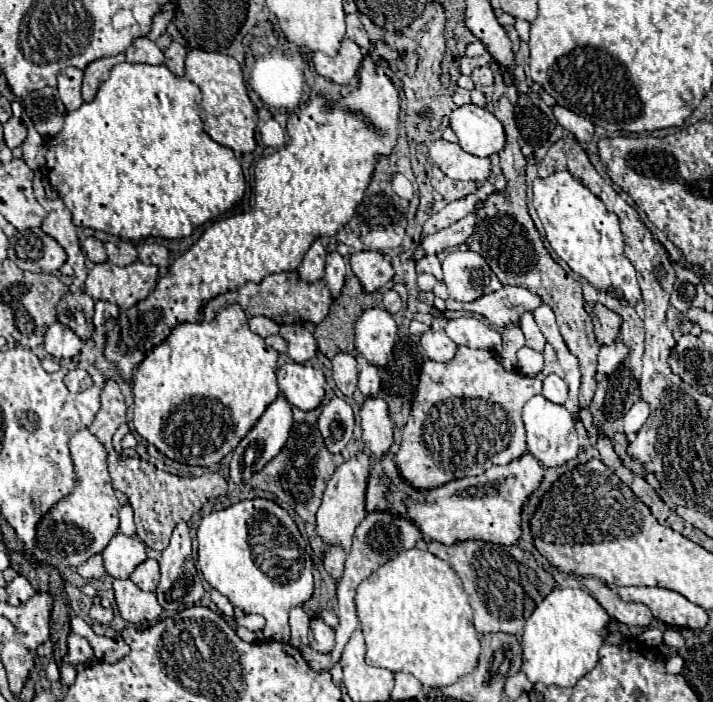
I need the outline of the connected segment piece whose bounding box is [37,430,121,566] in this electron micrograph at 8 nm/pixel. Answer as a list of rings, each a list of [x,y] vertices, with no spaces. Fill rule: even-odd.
[[[79,430],[69,440],[69,450],[75,468],[75,488],[69,496],[59,500],[37,524],[37,544],[53,560],[65,566],[79,566],[85,564],[91,556],[101,554],[109,540],[117,534],[117,512],[121,504],[115,498],[103,444],[89,430]]]

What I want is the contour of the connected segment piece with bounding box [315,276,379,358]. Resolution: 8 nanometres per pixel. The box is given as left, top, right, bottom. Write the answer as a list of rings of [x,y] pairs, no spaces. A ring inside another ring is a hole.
[[[351,276],[345,282],[341,296],[333,300],[329,316],[315,328],[315,340],[319,344],[319,350],[327,358],[333,358],[339,352],[353,352],[353,326],[357,318],[363,314],[363,310],[373,306],[379,306],[379,296],[363,292],[359,280]]]

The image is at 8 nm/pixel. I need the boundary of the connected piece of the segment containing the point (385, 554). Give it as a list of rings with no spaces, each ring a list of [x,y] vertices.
[[[371,512],[371,514],[367,514],[367,518],[357,526],[355,536],[353,536],[353,546],[351,546],[351,550],[347,552],[345,572],[343,572],[343,576],[341,576],[341,582],[337,584],[337,600],[339,600],[337,618],[339,618],[339,626],[337,626],[337,644],[335,644],[335,650],[333,650],[331,654],[321,654],[313,650],[310,646],[306,646],[301,650],[303,658],[315,672],[329,672],[329,670],[341,660],[343,648],[345,648],[347,640],[351,638],[353,630],[357,628],[355,588],[357,588],[365,578],[369,578],[375,570],[379,570],[385,562],[389,562],[389,560],[393,560],[395,556],[399,556],[401,552],[413,548],[419,538],[421,538],[421,532],[419,532],[419,528],[417,528],[411,520],[401,518],[401,516],[393,516],[393,514],[389,514],[389,512]]]

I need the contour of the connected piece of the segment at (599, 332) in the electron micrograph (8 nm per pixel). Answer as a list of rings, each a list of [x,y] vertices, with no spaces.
[[[585,302],[585,310],[589,310],[595,326],[595,336],[599,344],[611,344],[621,328],[621,316],[613,310],[607,310],[603,304],[597,302]]]

